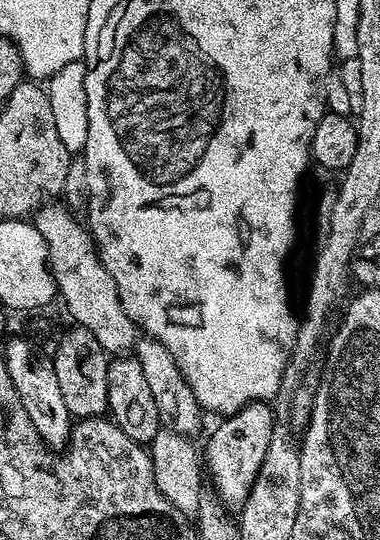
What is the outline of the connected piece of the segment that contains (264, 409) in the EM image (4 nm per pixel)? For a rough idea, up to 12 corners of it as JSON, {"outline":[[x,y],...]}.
{"outline":[[265,402],[224,417],[203,444],[221,503],[239,510],[271,446]]}

